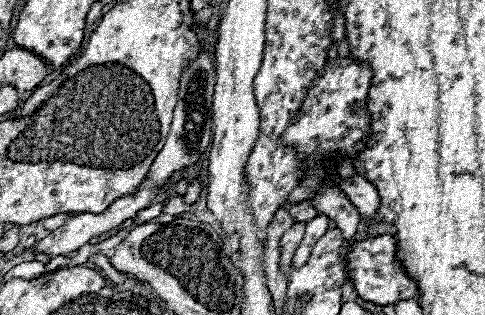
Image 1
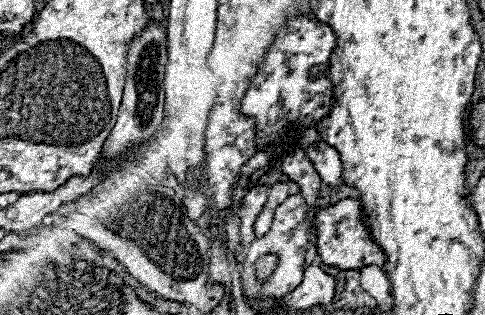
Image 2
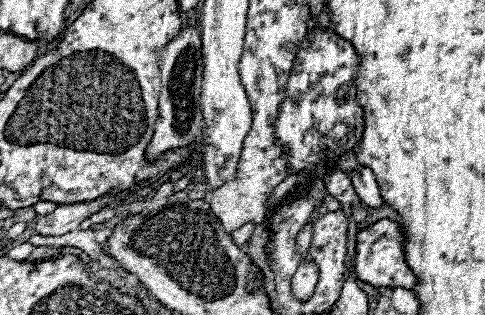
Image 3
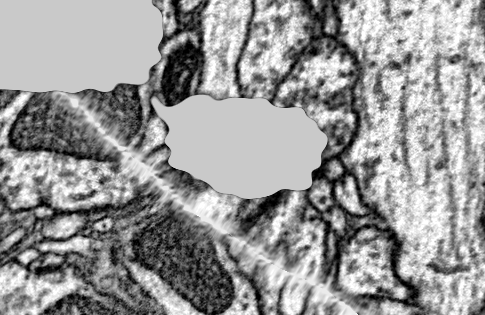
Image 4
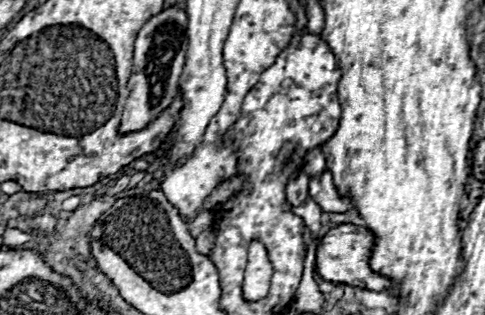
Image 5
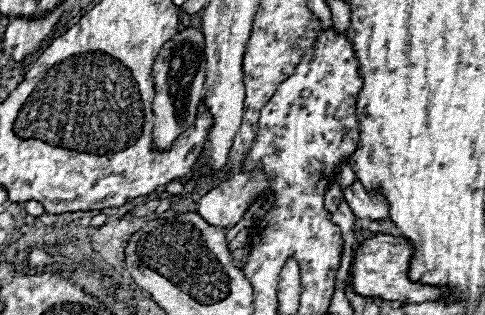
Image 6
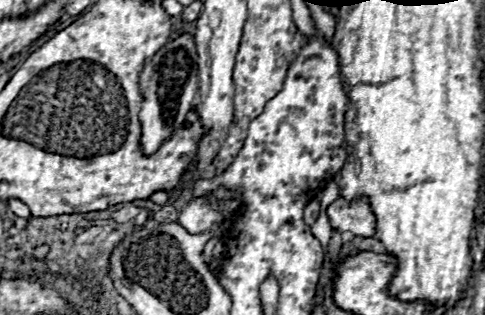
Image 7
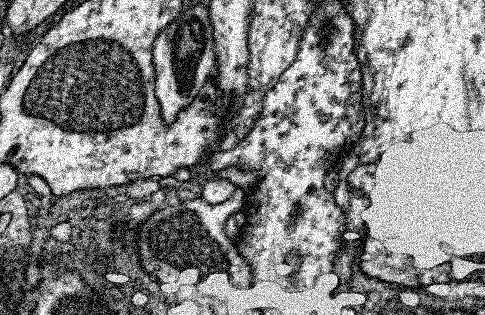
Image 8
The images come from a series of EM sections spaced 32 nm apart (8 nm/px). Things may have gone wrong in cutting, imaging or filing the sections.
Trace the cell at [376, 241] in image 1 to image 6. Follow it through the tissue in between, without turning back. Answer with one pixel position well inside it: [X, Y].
[380, 269]

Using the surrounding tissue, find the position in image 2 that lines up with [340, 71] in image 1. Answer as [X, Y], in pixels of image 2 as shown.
[301, 35]

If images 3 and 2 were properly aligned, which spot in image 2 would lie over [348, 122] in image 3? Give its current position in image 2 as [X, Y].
[317, 99]

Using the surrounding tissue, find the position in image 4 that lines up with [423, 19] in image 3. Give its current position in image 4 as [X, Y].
[421, 30]

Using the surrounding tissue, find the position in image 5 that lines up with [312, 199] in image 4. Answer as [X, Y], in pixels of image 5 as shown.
[287, 194]

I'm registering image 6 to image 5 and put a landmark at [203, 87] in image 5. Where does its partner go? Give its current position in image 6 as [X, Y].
[223, 104]

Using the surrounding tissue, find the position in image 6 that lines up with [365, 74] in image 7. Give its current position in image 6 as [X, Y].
[379, 61]

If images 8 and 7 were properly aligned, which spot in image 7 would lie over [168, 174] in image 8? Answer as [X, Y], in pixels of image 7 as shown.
[148, 200]

